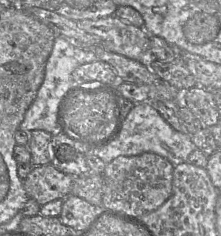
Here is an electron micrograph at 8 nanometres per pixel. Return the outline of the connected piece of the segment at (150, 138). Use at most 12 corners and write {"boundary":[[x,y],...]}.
{"boundary":[[151,102],[136,103],[119,137],[97,149],[107,164],[151,152],[175,167],[196,149]]}

